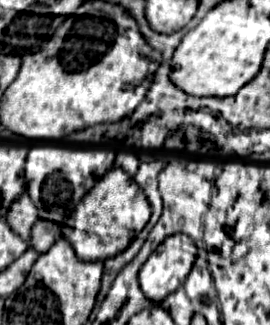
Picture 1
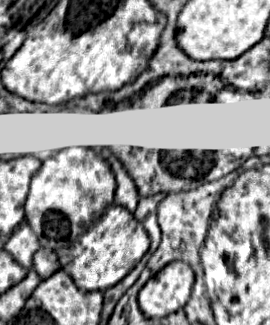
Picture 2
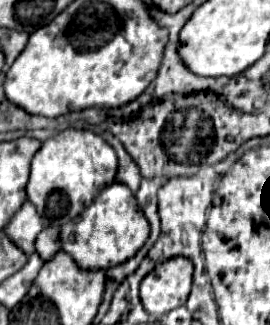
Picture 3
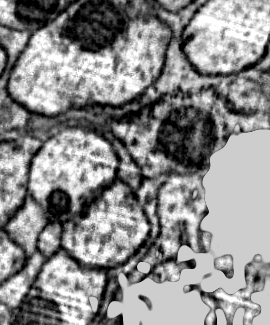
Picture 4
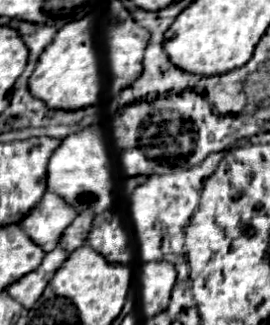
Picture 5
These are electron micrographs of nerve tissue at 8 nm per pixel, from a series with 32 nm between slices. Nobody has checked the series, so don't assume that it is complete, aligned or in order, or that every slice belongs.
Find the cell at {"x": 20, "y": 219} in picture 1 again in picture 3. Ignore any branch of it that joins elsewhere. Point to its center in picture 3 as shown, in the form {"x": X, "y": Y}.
{"x": 24, "y": 229}

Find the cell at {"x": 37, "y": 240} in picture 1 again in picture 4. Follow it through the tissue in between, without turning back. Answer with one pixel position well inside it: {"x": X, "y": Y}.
{"x": 50, "y": 240}

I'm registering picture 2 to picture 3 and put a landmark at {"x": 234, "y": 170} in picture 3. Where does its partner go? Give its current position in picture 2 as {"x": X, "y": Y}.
{"x": 233, "y": 185}

